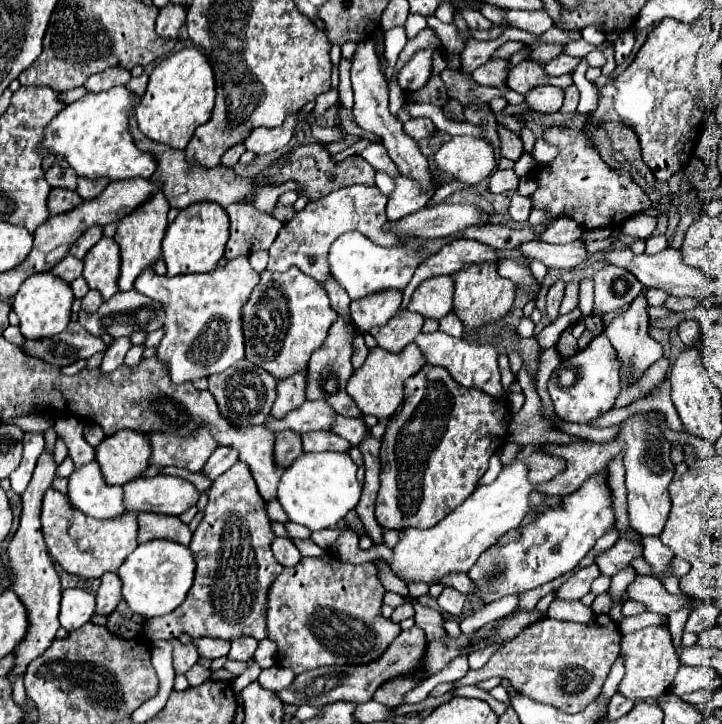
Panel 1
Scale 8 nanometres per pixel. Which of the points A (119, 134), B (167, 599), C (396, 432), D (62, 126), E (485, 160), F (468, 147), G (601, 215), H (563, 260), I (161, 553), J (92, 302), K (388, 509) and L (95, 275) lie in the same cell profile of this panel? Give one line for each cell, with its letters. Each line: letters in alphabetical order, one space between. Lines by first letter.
A D
B I
C K
E F
G
H
J
L

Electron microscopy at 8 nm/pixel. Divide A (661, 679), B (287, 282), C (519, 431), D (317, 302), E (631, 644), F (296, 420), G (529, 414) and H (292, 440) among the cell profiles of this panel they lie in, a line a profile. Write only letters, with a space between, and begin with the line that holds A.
A E
B D
C G
F
H

